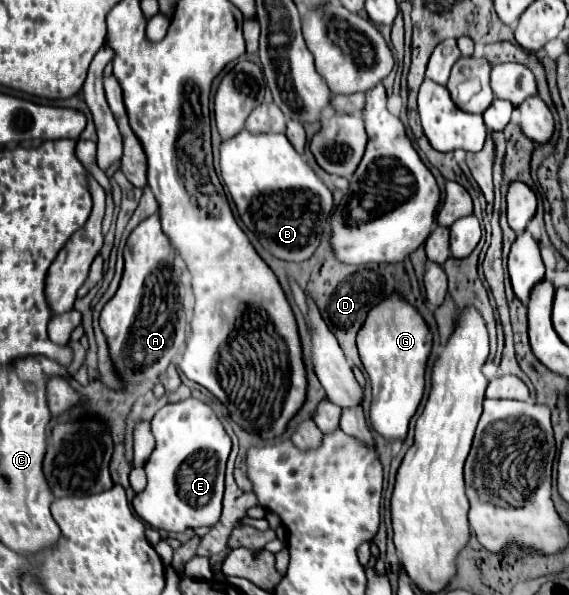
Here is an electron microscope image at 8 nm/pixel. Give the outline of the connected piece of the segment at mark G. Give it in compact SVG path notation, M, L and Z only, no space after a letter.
M388 295L372 311L358 335L358 351L362 365L372 383L370 423L382 437L394 441L404 439L408 423L414 417L426 385L426 361L432 351L432 333L420 311L404 299L404 295Z

